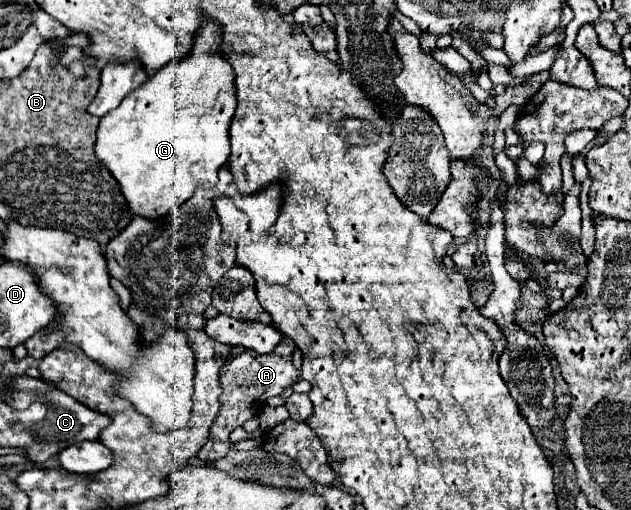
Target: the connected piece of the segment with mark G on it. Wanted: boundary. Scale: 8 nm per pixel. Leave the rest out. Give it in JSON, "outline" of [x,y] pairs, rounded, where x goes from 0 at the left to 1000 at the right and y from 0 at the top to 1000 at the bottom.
{"outline":[[[320,39],[320,55],[307,75],[307,98],[298,114],[263,125],[250,145],[216,173],[216,180],[206,180],[187,212],[158,231],[149,302],[190,361],[190,376],[209,420],[247,431],[276,416],[314,369],[339,369],[345,357],[345,333],[365,306],[361,243],[374,220],[371,141],[368,129],[345,106],[345,78],[349,51],[333,39]]]}

